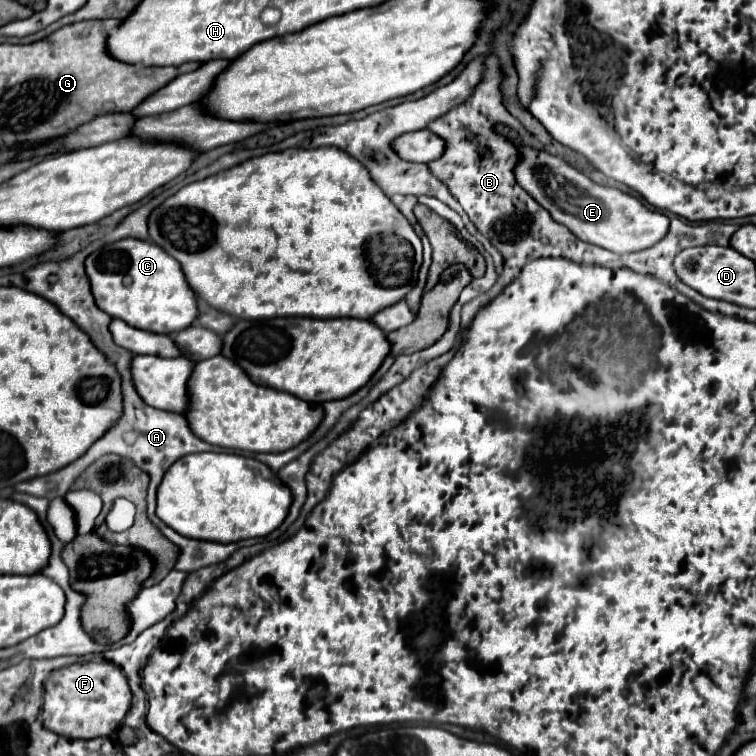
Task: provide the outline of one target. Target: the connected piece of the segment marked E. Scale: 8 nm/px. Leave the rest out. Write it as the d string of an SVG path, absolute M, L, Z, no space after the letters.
M498 124L496 132L500 132L506 140L510 140L520 150L520 160L514 168L516 182L540 206L544 206L558 224L564 224L580 240L606 248L616 254L624 254L624 252L636 252L636 250L650 248L652 244L656 244L658 240L666 236L670 220L662 212L648 210L638 198L624 194L616 188L594 184L588 176L578 172L574 166L570 166L560 156L526 146L522 138L518 136L518 132L504 124Z

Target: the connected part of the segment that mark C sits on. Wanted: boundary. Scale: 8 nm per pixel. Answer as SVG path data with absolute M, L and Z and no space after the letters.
M122 238L92 252L84 266L96 306L112 318L158 334L180 332L196 320L196 296L192 296L180 264L152 242Z

